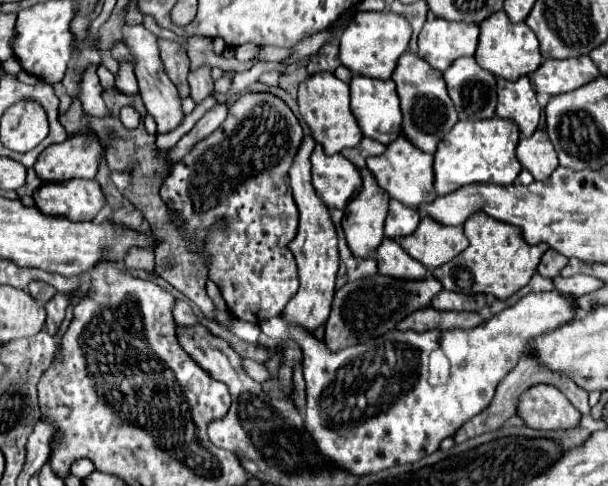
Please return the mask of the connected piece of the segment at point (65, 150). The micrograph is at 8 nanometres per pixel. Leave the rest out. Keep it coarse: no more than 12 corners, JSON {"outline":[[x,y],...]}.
{"outline":[[93,135],[47,147],[33,169],[43,183],[93,179],[103,147]]}

